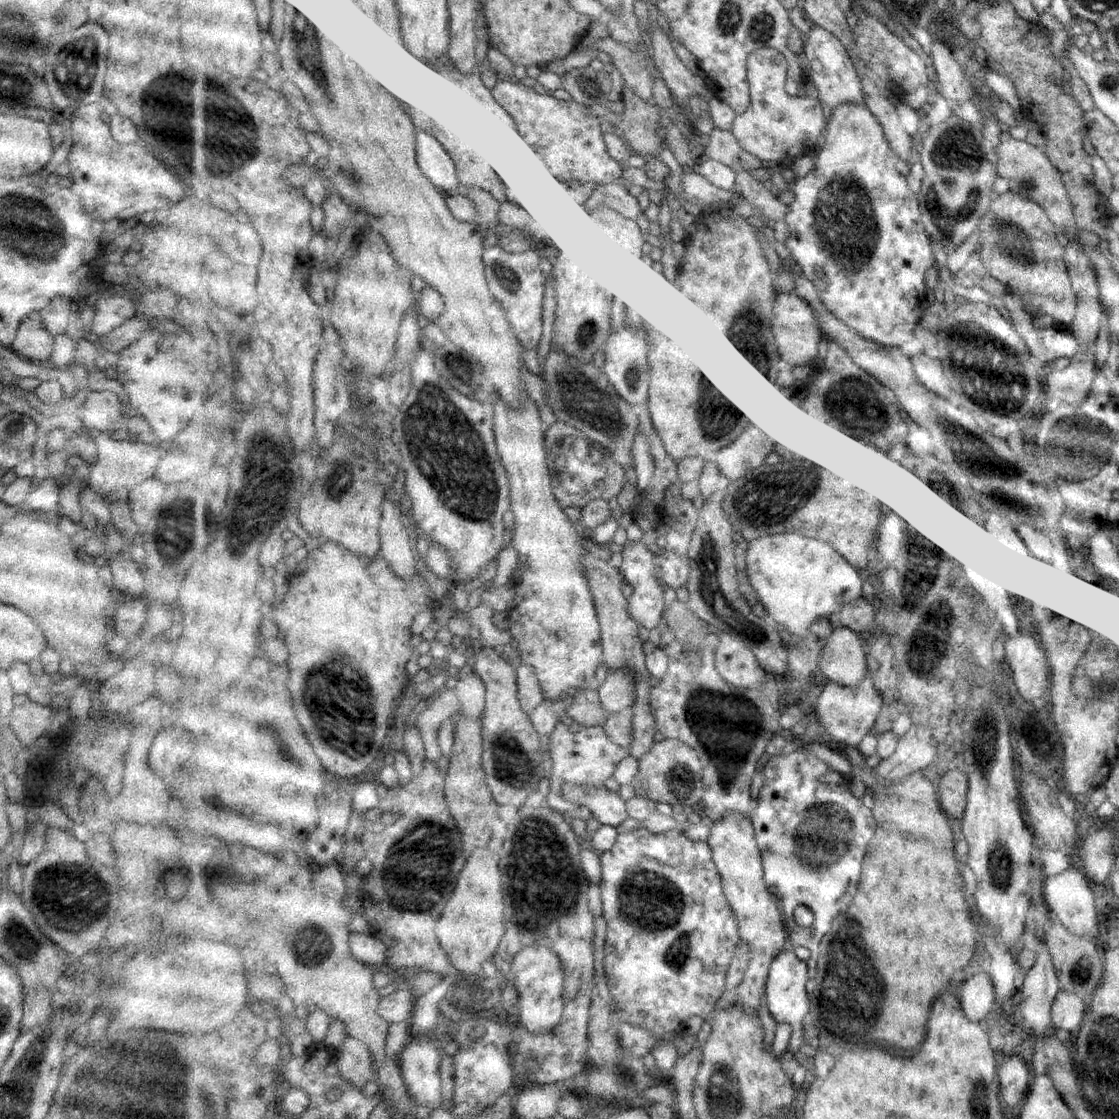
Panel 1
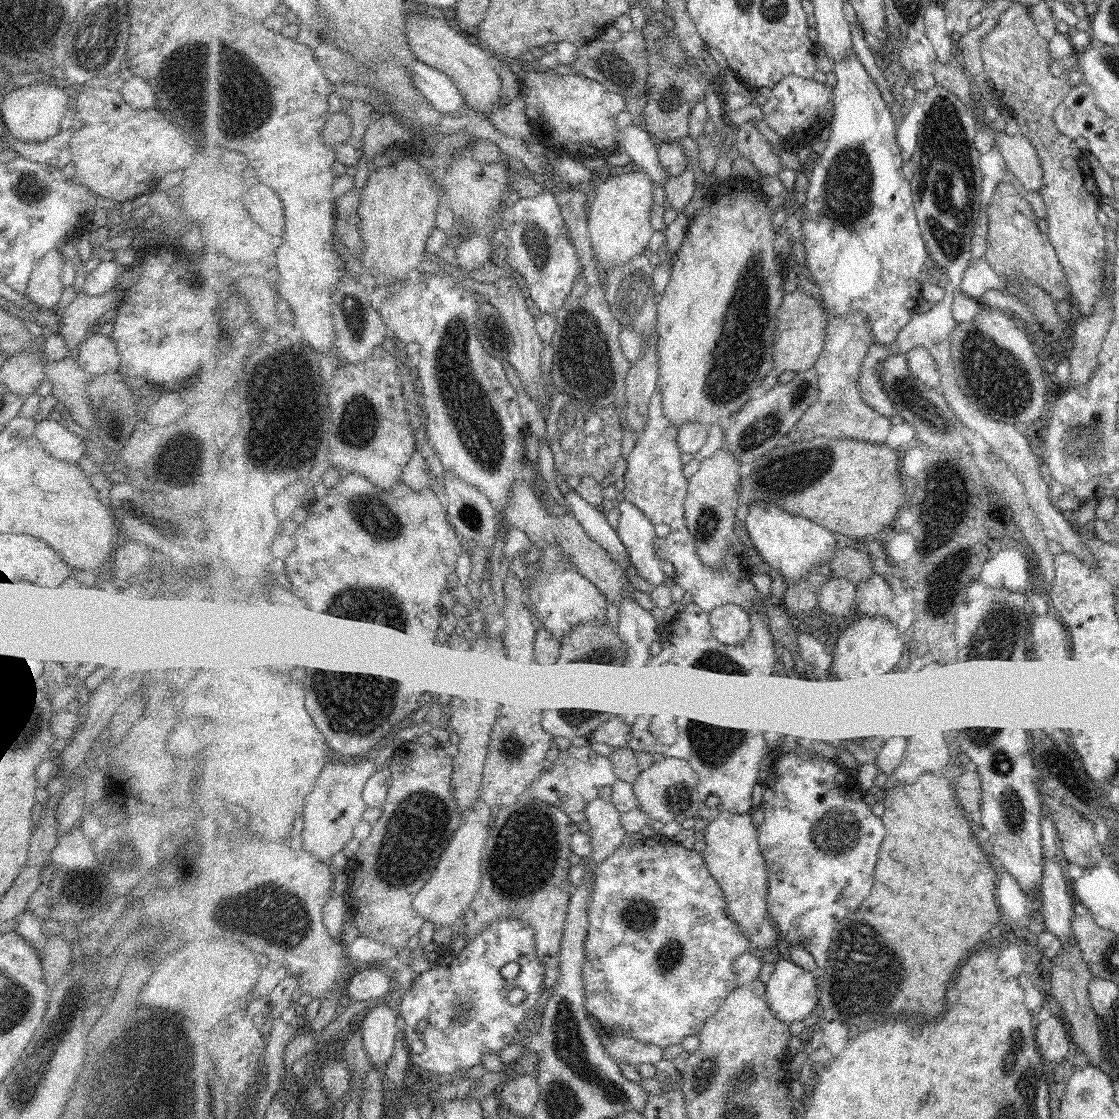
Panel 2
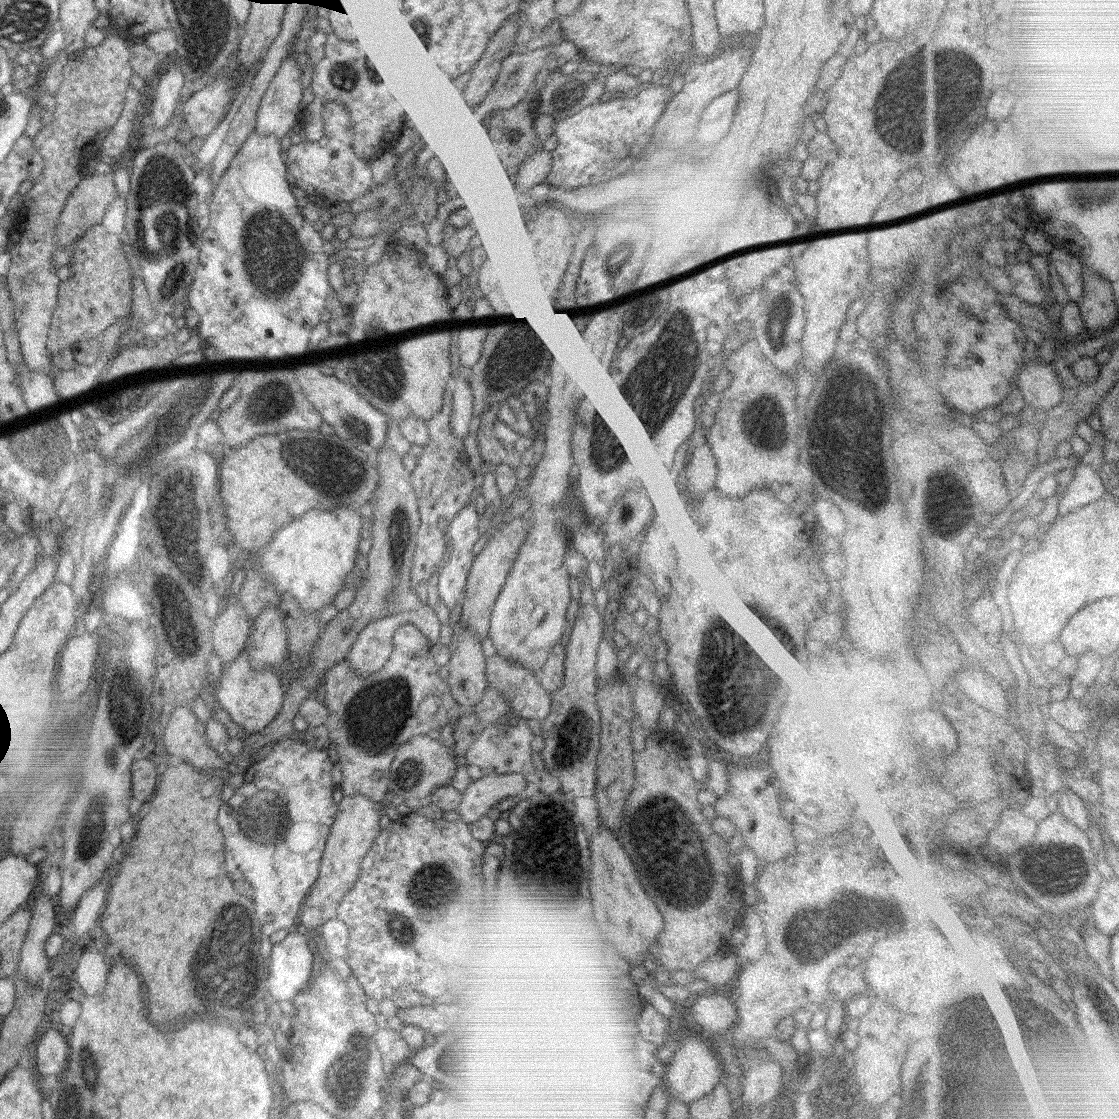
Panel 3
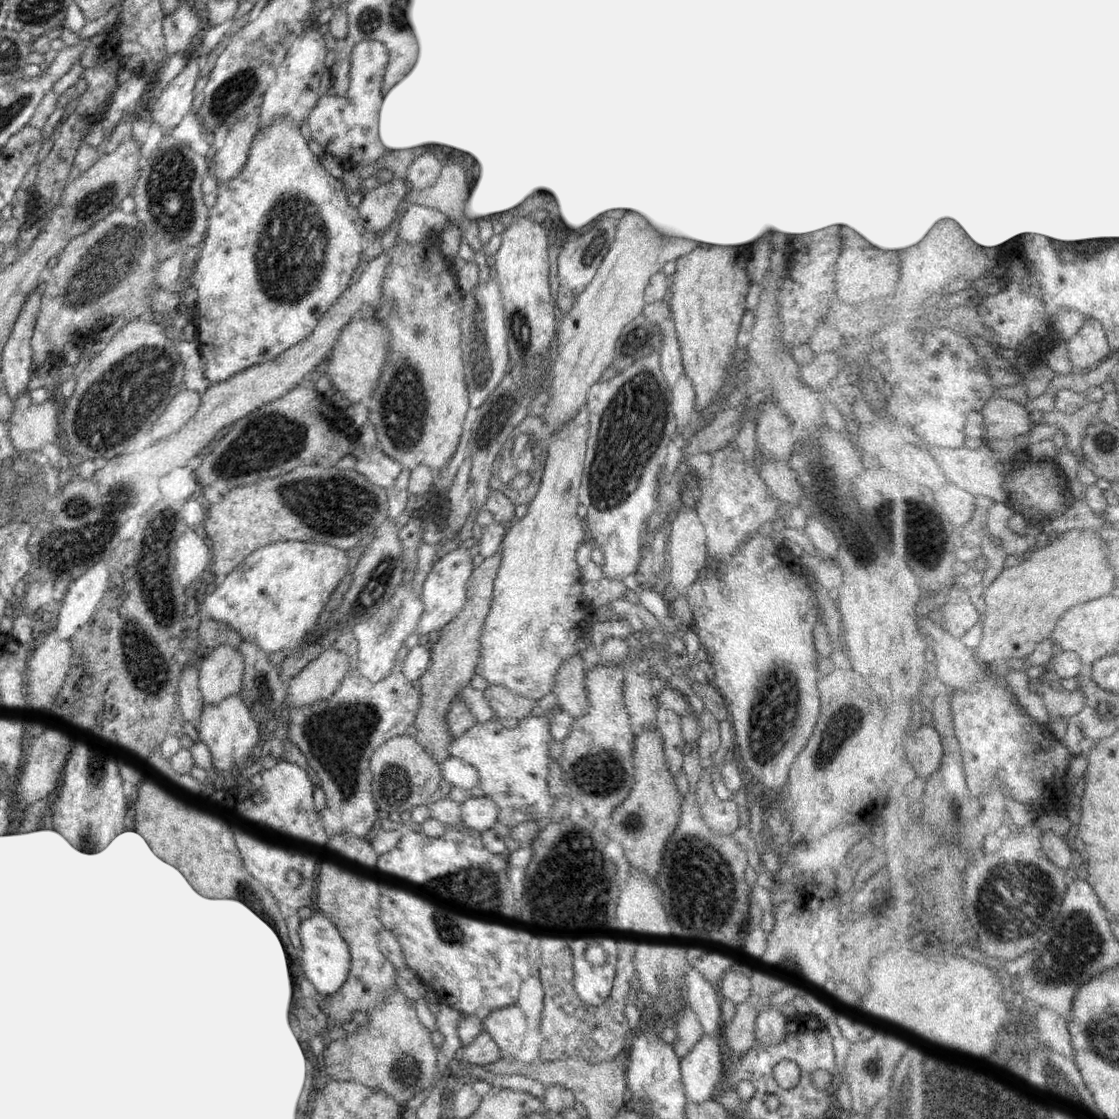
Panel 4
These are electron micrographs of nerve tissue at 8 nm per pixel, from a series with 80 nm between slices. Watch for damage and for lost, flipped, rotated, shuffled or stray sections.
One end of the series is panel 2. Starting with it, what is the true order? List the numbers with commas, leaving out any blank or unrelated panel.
2, 3, 1, 4

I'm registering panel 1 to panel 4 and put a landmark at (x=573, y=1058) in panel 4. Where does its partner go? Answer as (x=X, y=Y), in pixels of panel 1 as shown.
(x=561, y=1076)

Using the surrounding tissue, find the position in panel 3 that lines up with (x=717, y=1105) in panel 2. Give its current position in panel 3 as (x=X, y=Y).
(x=351, y=1067)

